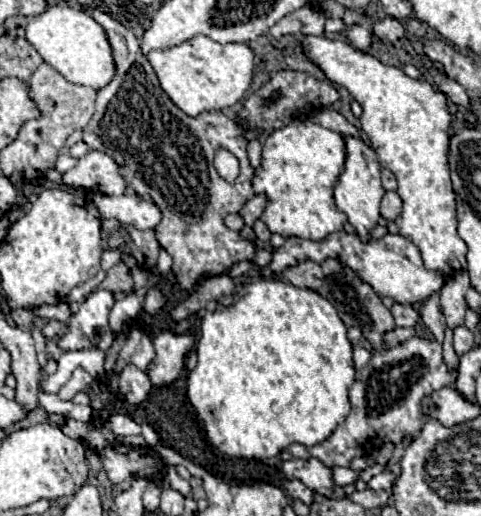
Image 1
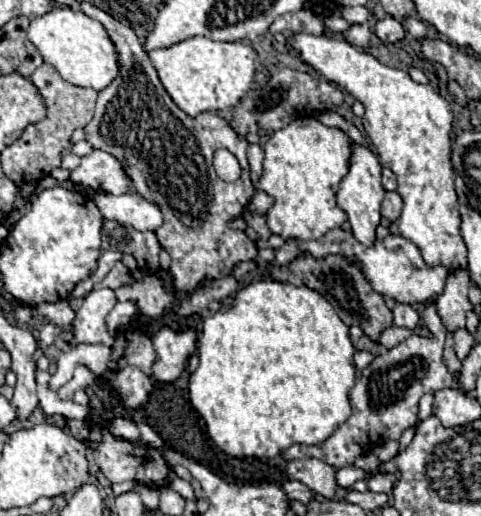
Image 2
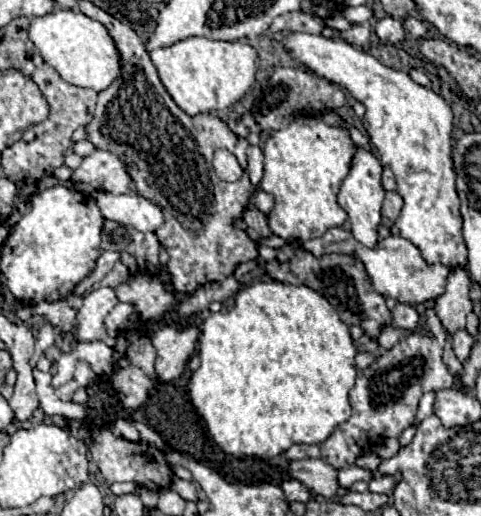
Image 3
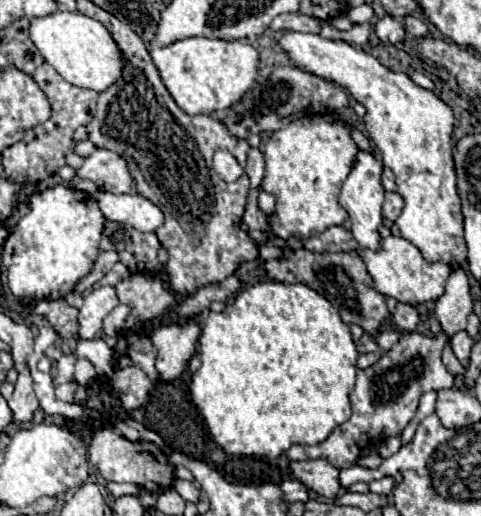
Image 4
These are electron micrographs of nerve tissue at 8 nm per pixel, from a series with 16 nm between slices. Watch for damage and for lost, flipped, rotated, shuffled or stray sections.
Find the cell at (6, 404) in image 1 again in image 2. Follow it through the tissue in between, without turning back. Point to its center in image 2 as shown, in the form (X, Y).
(3, 412)

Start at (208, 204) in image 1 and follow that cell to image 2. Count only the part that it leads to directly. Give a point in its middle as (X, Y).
(163, 150)

